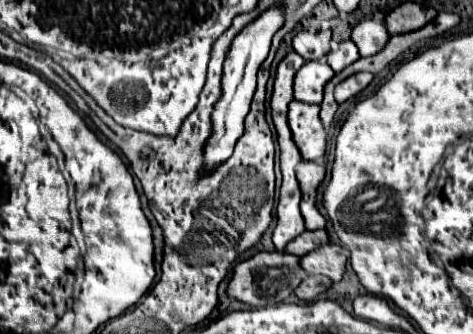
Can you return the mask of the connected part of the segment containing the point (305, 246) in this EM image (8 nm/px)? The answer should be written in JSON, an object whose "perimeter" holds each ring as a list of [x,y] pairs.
{"perimeter":[[[320,228],[320,230],[306,230],[306,232],[302,232],[294,242],[290,242],[284,252],[296,254],[296,256],[304,256],[304,254],[312,252],[312,250],[318,248],[318,246],[326,246],[328,242],[330,242],[330,240],[328,240],[326,228]]]}

